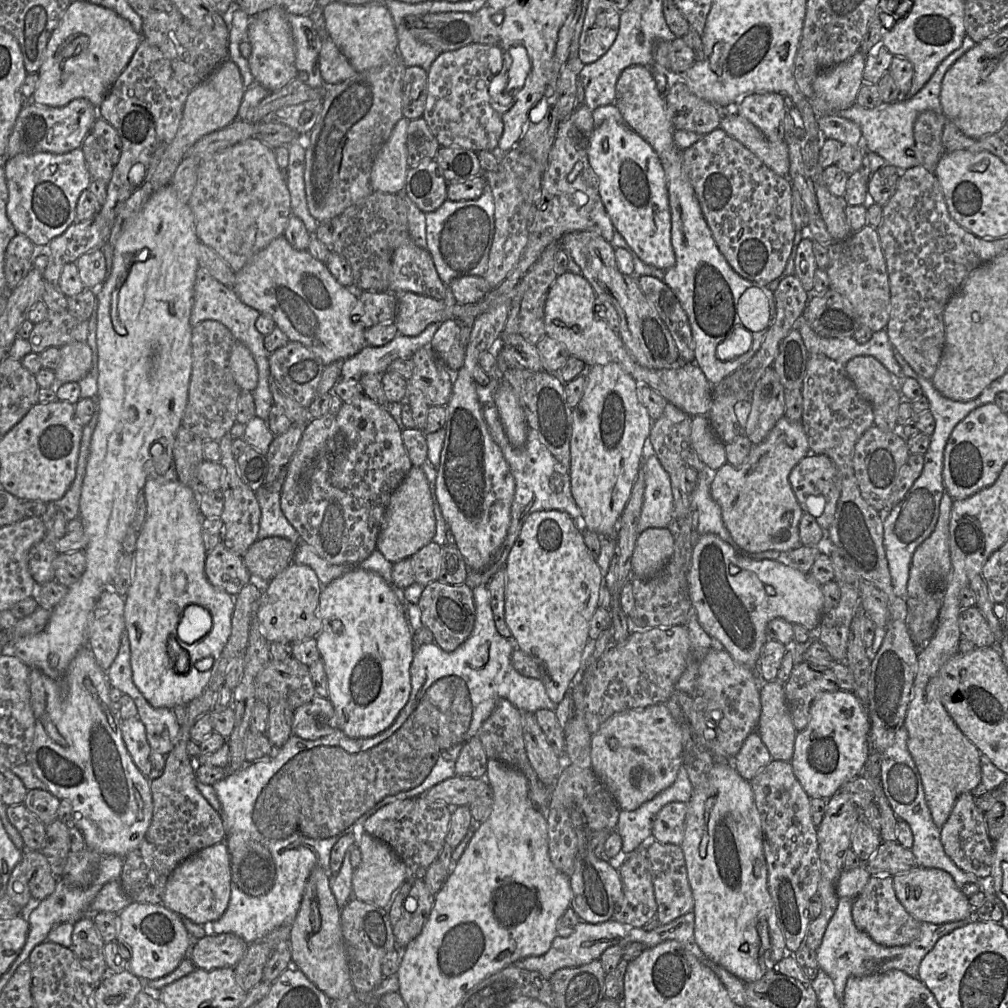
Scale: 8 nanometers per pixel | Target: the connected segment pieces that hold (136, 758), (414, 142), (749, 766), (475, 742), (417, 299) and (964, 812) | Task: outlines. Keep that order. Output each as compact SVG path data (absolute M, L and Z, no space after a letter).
M136 717L122 720L120 724L122 740L135 766L143 776L148 777L152 770L151 748L147 741L144 724Z
M423 117L409 120L406 145L409 168L426 159L434 159L440 148Z
M756 730L748 735L739 752L731 759L731 763L745 780L750 781L771 759Z
M478 736L472 737L462 747L456 760L456 776L485 778L488 757Z
M412 292L394 294L398 301L394 323L402 335L416 336L431 323L454 319L452 307L455 302L451 299L436 300Z
M971 792L961 794L956 800L948 819L940 829L940 839L945 854L959 869L979 879L991 875L994 856L993 841L988 836L984 812L975 805Z

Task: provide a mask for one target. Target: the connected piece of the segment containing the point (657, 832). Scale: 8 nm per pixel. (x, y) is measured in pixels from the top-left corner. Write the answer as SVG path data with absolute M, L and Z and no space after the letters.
M670 802L655 816L652 837L660 843L681 845L684 838L688 803Z

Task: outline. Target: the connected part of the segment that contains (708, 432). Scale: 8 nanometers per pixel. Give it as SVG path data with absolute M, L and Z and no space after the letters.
M706 416L692 417L690 445L701 461L713 471L727 462L725 444L715 435Z

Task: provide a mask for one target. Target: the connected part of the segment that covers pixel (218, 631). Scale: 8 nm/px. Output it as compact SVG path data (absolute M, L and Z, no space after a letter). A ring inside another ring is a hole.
M171 473L164 477L149 477L144 485L143 494L146 501L146 517L138 533L136 548L133 554L132 583L124 596L125 632L130 644L130 666L132 680L137 689L154 708L172 709L176 705L188 705L204 690L211 678L211 670L199 671L195 663L204 658L216 661L231 634L231 621L234 612L234 597L213 587L205 576L204 566L206 550L202 540L203 516L199 511L198 495L188 486L182 484ZM175 573L185 574L187 585L182 594L177 594L172 585ZM188 605L199 605L205 608L212 617L212 628L201 640L185 644L177 639L180 647L188 655L188 670L179 674L174 667L174 660L168 654L167 643L170 637L176 637L176 628L183 610Z

